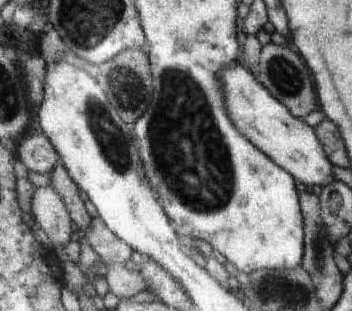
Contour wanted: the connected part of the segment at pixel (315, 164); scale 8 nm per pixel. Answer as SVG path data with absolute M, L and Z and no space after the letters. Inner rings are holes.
M233 62L223 73L227 109L239 129L251 139L259 149L279 165L289 170L302 186L315 185L324 188L336 182L334 163L326 153L325 146L318 137L318 131L303 118L298 118L291 110L264 86L241 62Z

